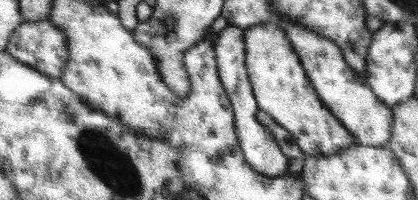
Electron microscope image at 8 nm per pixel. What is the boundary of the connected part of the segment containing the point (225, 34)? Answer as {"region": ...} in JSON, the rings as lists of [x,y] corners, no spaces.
{"region":[[[235,25],[225,27],[218,35],[215,52],[220,79],[232,105],[235,133],[245,161],[259,174],[271,177],[285,175],[285,172],[288,171],[288,159],[285,159],[280,144],[274,142],[271,132],[257,120],[259,106],[245,63],[245,28]]]}

